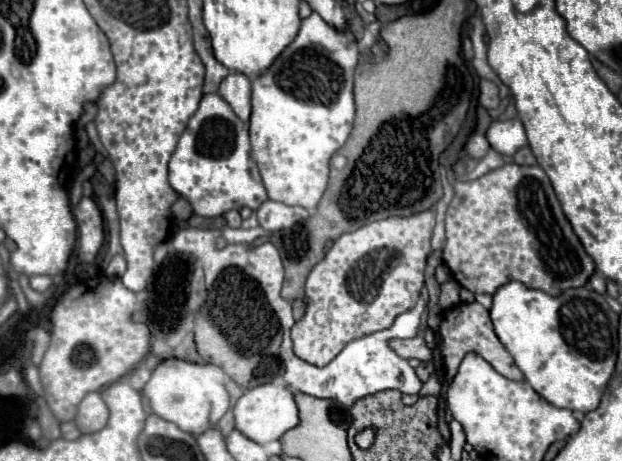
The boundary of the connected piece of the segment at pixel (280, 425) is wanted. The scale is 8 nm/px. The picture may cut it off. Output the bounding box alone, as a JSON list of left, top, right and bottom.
[234,382,300,444]

